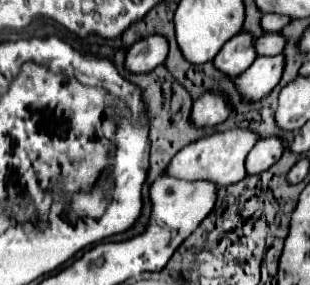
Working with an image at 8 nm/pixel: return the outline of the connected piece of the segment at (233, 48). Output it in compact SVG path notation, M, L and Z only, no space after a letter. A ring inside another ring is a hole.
M241 31L223 45L223 49L213 59L213 65L217 71L235 77L243 73L255 61L255 57L257 55L253 51L253 37Z

